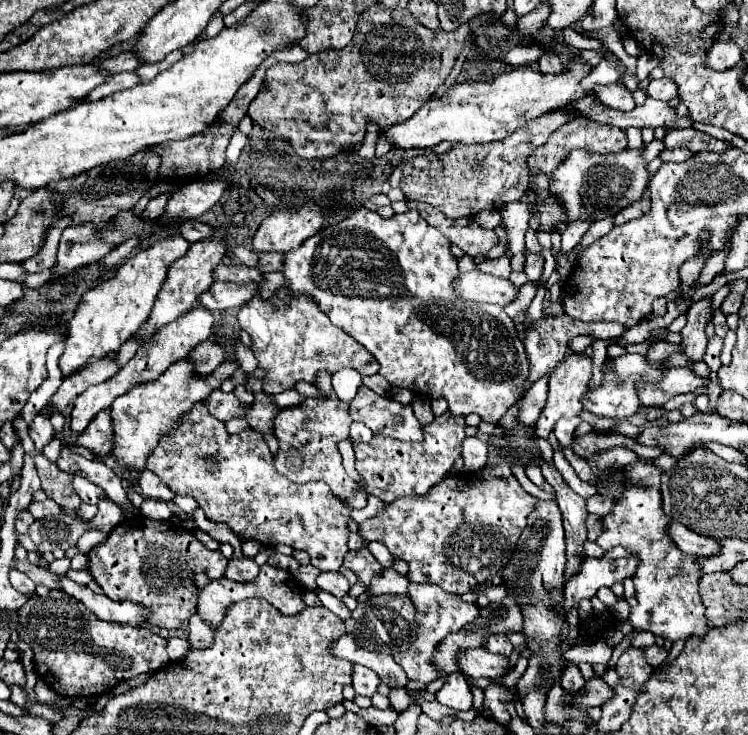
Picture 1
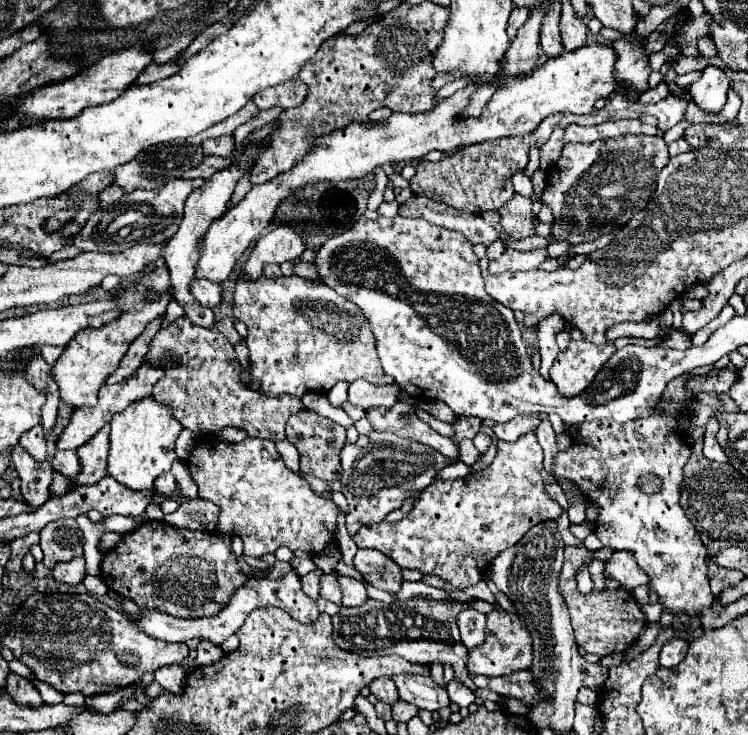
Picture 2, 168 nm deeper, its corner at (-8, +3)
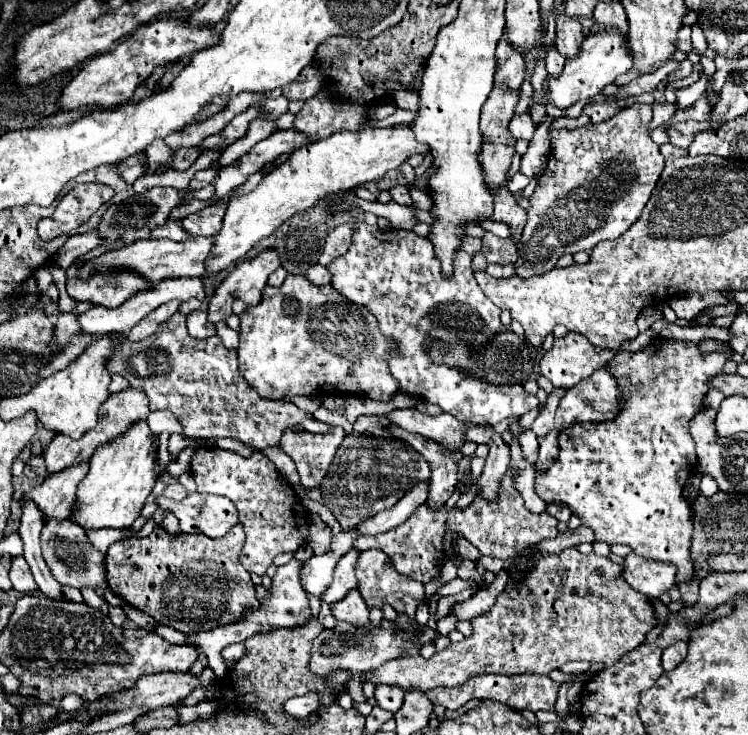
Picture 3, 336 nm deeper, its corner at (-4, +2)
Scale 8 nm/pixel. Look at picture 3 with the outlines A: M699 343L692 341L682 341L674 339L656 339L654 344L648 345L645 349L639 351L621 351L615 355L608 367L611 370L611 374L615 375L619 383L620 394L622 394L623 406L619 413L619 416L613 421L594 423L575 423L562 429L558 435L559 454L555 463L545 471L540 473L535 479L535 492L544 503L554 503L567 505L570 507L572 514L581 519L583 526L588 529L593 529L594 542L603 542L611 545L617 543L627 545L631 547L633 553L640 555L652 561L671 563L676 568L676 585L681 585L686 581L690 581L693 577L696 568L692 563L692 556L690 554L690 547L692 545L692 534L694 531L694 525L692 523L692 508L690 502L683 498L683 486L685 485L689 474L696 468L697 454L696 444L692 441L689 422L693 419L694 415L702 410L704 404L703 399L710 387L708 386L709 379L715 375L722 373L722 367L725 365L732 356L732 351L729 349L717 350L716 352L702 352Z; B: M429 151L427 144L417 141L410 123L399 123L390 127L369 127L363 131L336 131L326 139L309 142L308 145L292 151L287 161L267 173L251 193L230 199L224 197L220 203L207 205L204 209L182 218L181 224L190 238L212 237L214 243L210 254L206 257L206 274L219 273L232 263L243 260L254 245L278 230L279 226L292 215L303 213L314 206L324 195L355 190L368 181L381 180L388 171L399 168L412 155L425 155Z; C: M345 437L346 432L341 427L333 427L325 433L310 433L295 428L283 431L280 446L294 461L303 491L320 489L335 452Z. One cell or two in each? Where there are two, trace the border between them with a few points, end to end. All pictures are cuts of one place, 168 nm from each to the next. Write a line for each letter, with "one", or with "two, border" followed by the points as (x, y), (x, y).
A: one
B: two, border (229, 199), (218, 233), (211, 236)
C: one

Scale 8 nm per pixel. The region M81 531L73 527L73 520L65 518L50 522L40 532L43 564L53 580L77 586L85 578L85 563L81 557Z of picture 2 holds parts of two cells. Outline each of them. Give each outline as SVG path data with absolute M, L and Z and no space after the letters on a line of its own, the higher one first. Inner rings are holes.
M65 518L50 522L40 532L40 548L44 554L43 564L52 571L60 563L81 557L81 531L73 527L73 520Z
M82 557L76 560L70 560L67 563L60 563L56 568L50 571L53 580L65 585L77 586L79 582L83 583L85 578L85 563Z

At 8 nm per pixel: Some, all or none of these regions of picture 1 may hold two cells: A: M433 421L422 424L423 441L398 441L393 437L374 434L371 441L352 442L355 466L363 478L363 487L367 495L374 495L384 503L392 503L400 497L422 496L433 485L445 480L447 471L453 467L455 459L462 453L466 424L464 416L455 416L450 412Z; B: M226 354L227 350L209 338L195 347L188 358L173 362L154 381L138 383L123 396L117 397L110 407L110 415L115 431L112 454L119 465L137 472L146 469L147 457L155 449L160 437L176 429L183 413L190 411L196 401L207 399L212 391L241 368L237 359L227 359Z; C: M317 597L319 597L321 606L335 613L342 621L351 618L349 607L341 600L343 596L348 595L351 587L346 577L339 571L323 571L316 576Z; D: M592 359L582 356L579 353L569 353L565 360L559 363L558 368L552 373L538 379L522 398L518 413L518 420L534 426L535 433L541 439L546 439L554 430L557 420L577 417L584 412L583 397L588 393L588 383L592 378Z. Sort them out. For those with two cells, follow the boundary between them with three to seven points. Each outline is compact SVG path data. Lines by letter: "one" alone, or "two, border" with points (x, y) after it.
A: one
B: two, border (188, 358), (195, 370), (202, 375), (208, 374), (225, 359)
C: two, border (317, 588), (330, 592), (340, 600)
D: two, border (550, 374), (548, 376), (548, 391), (545, 404), (540, 410), (534, 426)

